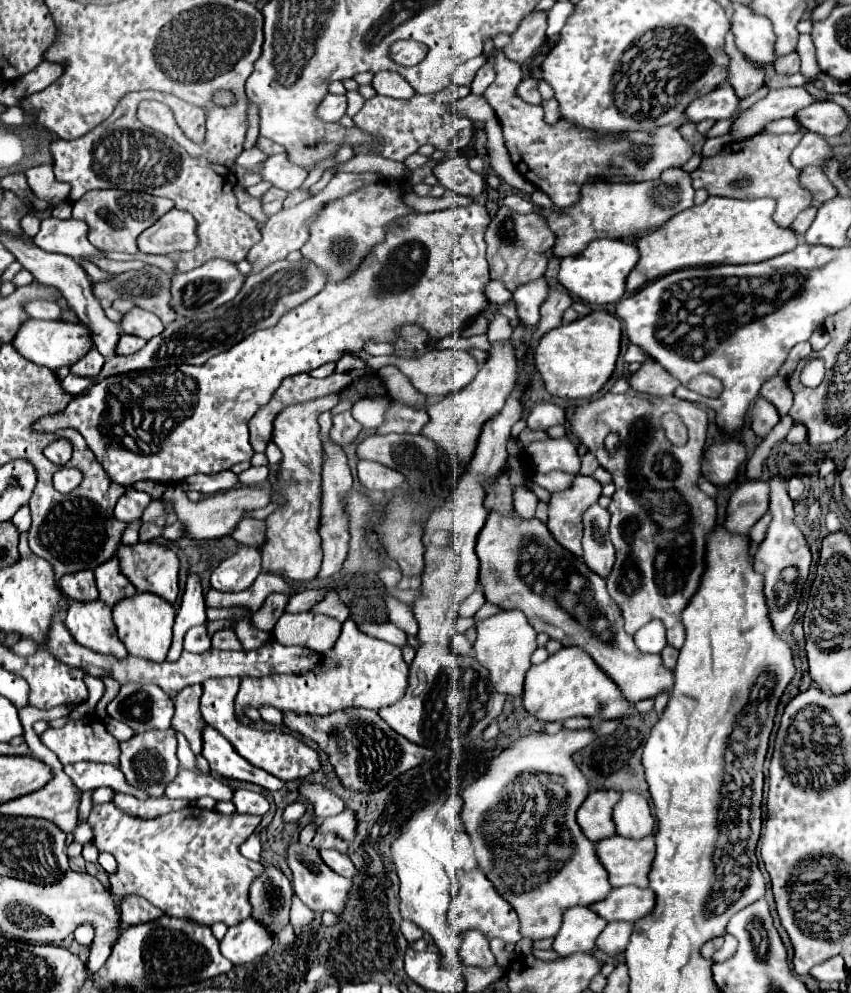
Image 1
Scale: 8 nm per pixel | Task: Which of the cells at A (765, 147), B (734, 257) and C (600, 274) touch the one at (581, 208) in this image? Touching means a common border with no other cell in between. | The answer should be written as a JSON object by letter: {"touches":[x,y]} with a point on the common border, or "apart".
{"A":{"touches":[691,182]},"B":{"touches":[664,223]},"C":{"touches":[596,239]}}

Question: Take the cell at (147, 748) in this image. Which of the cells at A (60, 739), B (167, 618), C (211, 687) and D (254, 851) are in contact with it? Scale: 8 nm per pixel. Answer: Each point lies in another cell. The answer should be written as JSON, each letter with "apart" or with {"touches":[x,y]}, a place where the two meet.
{"A":{"touches":[119,753]},"B":"apart","C":"apart","D":"apart"}

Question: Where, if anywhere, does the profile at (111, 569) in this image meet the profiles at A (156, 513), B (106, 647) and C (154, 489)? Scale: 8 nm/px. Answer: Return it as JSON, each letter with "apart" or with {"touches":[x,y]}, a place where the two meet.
{"A":"apart","B":{"touches":[104,602]},"C":"apart"}

